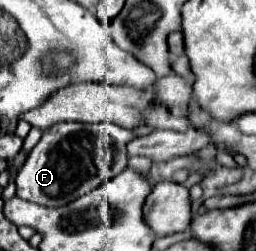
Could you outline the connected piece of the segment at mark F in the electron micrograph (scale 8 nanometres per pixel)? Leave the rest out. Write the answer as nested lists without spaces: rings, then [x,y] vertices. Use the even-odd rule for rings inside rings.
[[[55,123],[47,131],[43,131],[41,141],[31,149],[25,165],[17,175],[17,195],[27,201],[35,201],[45,207],[63,207],[87,191],[93,191],[107,179],[119,175],[127,167],[127,143],[135,139],[133,131],[127,131],[119,125],[103,125],[103,123]]]

